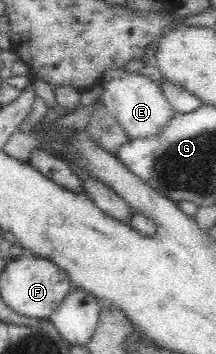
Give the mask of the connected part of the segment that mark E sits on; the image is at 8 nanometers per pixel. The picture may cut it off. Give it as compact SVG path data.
M123 68L109 69L99 80L104 89L103 103L109 114L123 127L128 139L142 139L161 134L164 126L176 115L170 102L163 96L157 80L141 75L139 72L125 73Z

